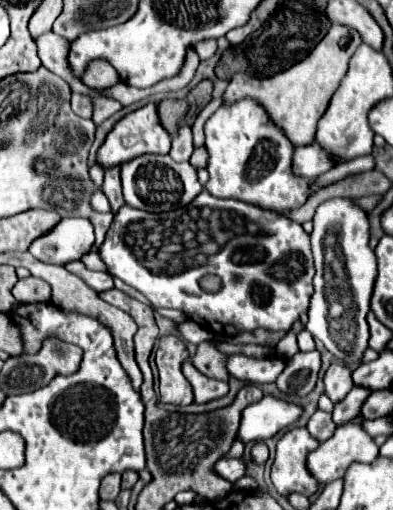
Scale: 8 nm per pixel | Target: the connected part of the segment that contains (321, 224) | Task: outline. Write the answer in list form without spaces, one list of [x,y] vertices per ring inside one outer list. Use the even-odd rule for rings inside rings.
[[[332,197],[326,199],[316,207],[314,213],[314,229],[310,233],[312,239],[312,253],[314,253],[314,265],[316,265],[316,275],[314,275],[314,295],[310,299],[310,309],[308,309],[308,323],[306,329],[324,343],[324,347],[334,353],[334,357],[348,365],[354,367],[362,361],[362,353],[368,347],[368,323],[366,323],[366,313],[370,311],[370,295],[376,279],[376,257],[374,251],[368,247],[368,217],[366,211],[350,197]]]

